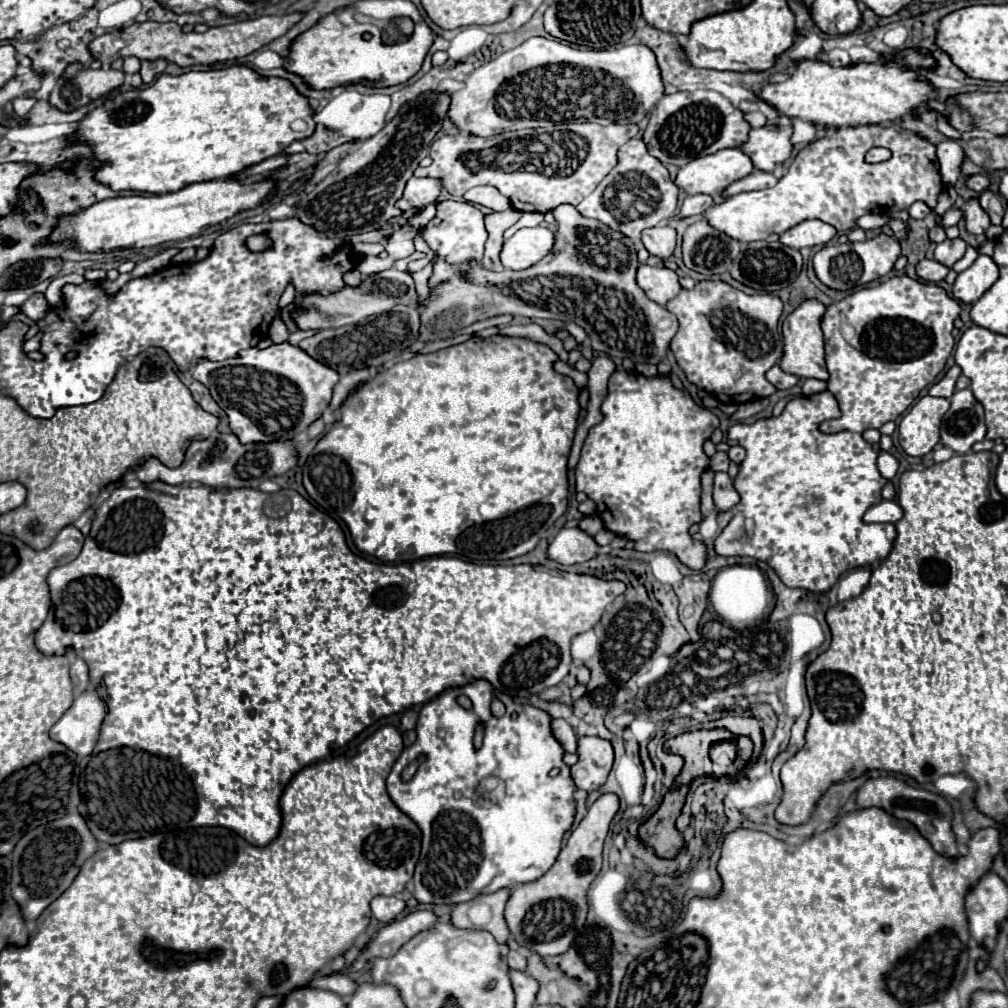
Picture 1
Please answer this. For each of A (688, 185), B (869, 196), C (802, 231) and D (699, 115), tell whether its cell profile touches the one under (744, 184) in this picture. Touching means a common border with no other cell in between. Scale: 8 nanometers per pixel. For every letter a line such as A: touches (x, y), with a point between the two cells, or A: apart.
A: touches (737, 180)
B: touches (752, 190)
C: apart
D: apart

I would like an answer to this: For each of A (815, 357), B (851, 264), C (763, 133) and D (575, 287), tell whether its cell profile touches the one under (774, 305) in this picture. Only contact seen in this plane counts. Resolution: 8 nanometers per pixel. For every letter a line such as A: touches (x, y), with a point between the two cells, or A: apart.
A: touches (782, 343)
B: apart
C: apart
D: touches (677, 322)

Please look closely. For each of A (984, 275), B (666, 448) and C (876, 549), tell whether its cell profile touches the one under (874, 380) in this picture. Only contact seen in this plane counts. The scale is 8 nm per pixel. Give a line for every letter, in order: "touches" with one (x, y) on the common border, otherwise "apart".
A: touches (957, 299)
B: apart
C: touches (836, 418)

